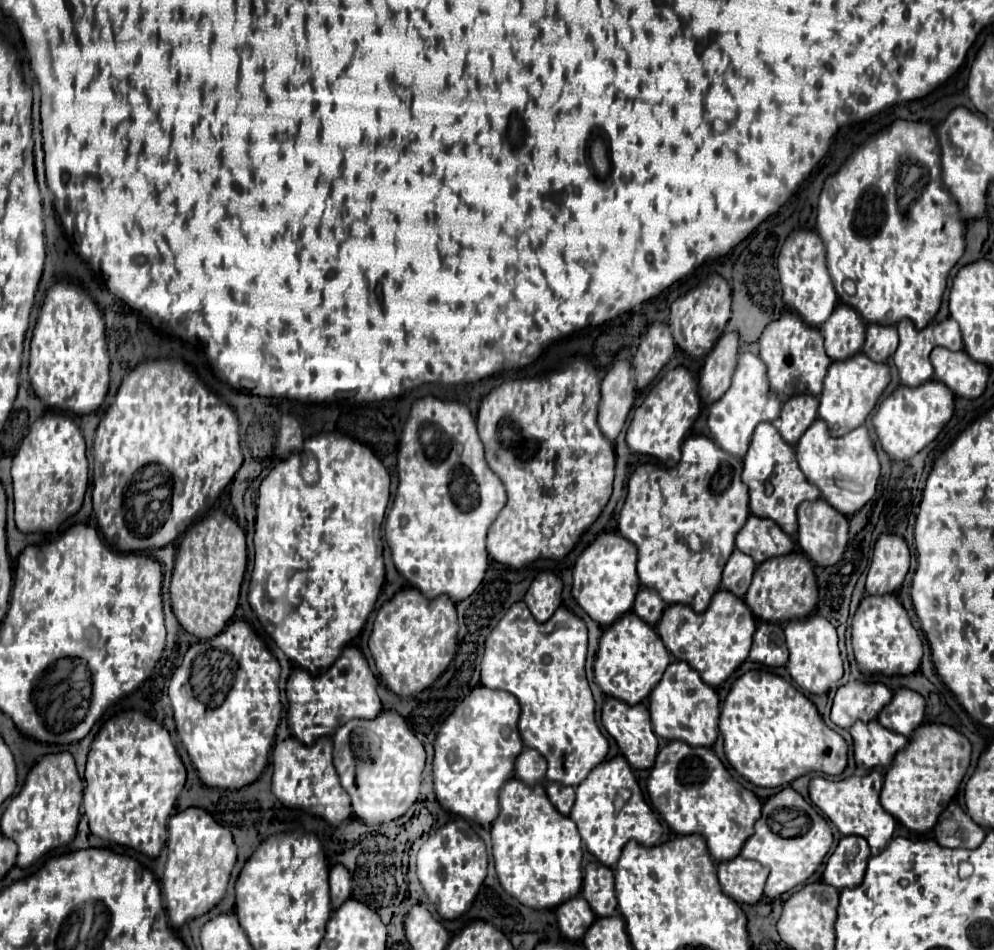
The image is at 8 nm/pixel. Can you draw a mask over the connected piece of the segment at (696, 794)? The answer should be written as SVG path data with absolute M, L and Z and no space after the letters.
M676 741L658 753L648 777L648 797L672 831L702 835L716 863L734 859L740 853L744 841L754 835L754 823L760 819L762 809L758 797L730 777L712 749L688 747Z

